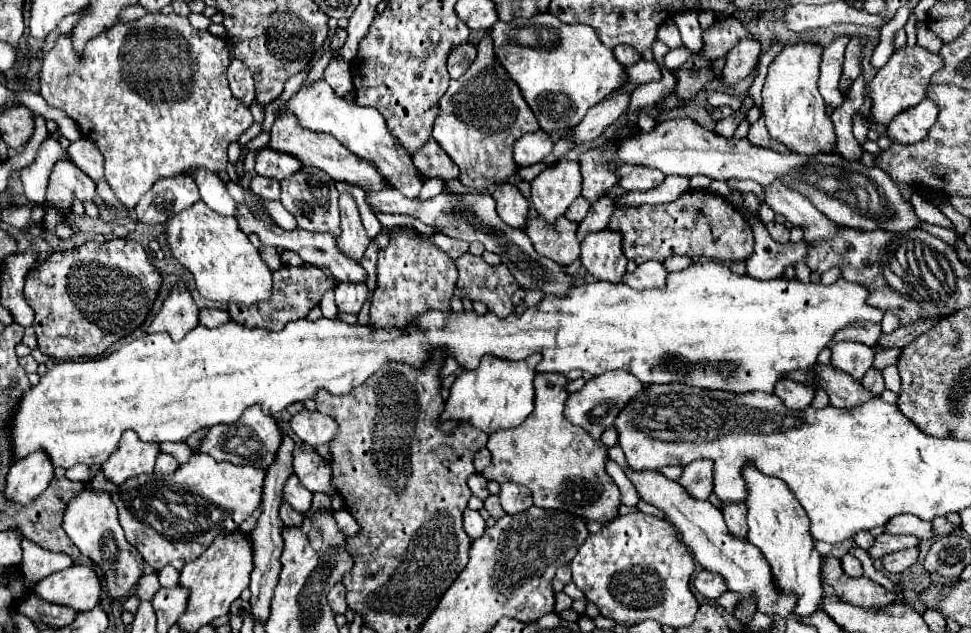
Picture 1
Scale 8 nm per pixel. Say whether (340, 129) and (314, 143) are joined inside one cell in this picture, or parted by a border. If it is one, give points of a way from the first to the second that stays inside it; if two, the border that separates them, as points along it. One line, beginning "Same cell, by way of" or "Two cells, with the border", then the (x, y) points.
Two cells, with the border (290, 112), (291, 115), (298, 117), (302, 128), (307, 128), (317, 133), (331, 134), (340, 144), (348, 148), (352, 154), (366, 160)

